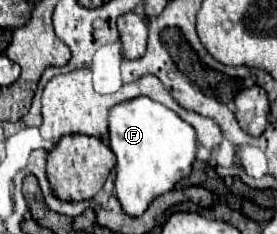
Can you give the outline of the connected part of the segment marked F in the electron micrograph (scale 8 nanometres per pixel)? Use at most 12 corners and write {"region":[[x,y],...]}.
{"region":[[147,96],[111,108],[115,196],[137,218],[191,172],[195,130]]}

